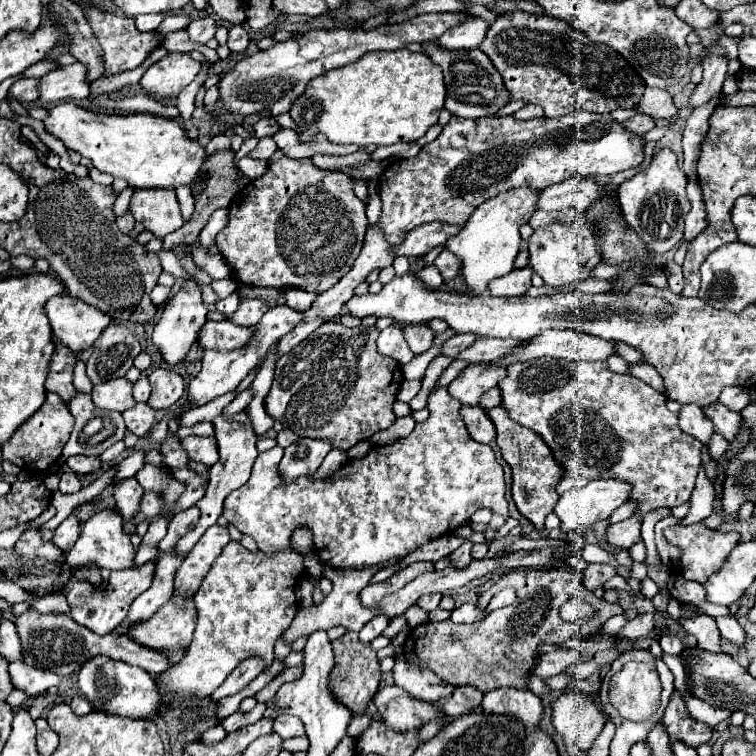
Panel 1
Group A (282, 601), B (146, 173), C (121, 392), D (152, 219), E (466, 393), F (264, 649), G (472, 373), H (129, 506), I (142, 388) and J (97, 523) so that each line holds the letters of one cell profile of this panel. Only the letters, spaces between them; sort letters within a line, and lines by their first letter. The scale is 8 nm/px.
A F
B
C
D
E G
H
I
J

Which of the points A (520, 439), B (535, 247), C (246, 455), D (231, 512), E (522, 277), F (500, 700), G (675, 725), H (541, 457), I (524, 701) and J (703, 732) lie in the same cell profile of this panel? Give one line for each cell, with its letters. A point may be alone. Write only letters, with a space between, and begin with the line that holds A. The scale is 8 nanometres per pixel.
A H
B
C
D
E
F I
G J

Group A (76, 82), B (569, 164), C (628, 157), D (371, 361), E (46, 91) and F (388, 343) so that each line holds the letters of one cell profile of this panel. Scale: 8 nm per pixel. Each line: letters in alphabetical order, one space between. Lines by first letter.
A E
B C
D
F

